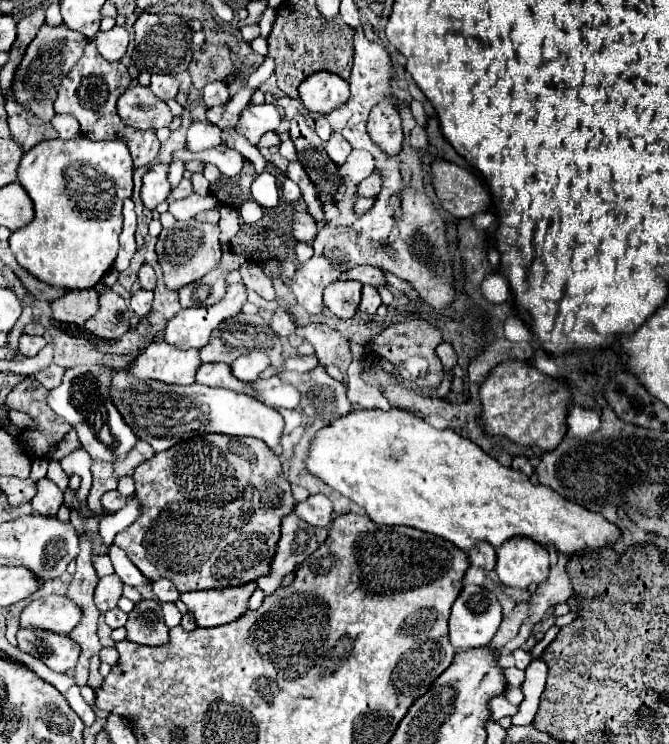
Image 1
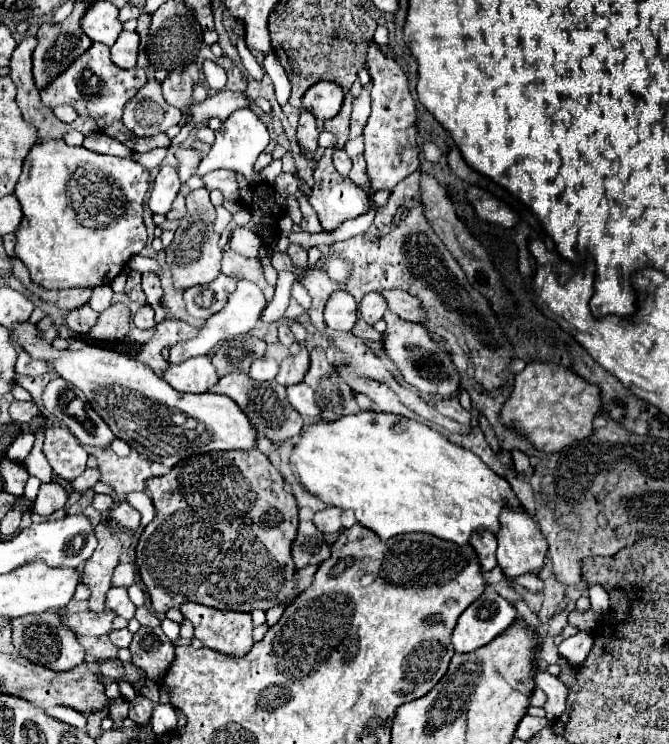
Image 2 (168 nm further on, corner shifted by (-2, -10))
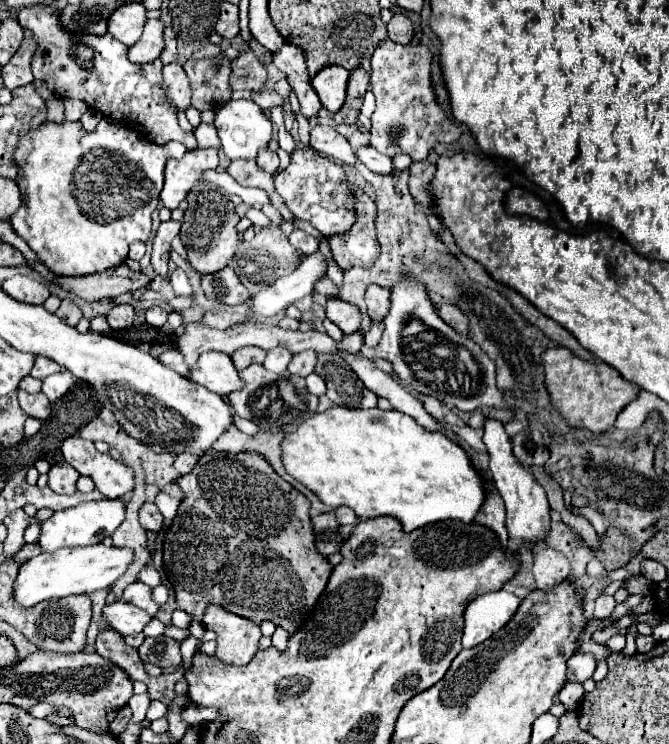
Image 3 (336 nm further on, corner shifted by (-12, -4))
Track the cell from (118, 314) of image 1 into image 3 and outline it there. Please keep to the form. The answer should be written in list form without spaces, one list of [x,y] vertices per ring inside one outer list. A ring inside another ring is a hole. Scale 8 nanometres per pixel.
[[[118,304],[114,306],[110,312],[108,312],[108,324],[112,330],[124,330],[124,328],[130,328],[132,322],[134,322],[134,308],[132,304]]]

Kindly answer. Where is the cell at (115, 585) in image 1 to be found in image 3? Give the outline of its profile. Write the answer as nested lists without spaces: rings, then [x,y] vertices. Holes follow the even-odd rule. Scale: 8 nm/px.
[[[132,582],[126,590],[124,590],[124,594],[122,594],[122,600],[124,602],[130,602],[130,604],[134,604],[134,606],[138,606],[138,608],[142,608],[144,612],[148,612],[148,614],[156,614],[156,610],[160,608],[152,598],[150,598],[150,586],[146,586],[146,584],[142,584],[142,582]]]

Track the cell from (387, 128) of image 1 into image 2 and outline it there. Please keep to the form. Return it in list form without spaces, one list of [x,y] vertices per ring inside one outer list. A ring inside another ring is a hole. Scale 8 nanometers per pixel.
[[[378,44],[368,50],[366,66],[372,78],[372,114],[364,126],[364,158],[374,190],[392,190],[402,178],[410,176],[420,166],[420,148],[416,142],[418,132],[418,110],[414,106],[408,76],[402,66],[392,58],[384,56]]]

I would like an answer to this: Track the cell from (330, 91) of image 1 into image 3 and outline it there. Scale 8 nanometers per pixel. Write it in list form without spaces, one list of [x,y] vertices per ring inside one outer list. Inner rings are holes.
[[[326,66],[318,76],[312,80],[312,88],[316,90],[322,106],[332,114],[338,112],[346,100],[346,86],[348,86],[350,72],[340,66]]]

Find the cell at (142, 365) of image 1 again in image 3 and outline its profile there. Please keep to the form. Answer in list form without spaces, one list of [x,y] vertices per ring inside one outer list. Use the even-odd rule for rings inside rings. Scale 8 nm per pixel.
[[[204,352],[200,360],[188,368],[188,378],[220,396],[242,388],[242,380],[230,356],[222,352]]]

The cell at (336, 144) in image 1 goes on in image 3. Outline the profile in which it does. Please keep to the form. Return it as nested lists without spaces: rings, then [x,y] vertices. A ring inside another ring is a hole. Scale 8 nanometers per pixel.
[[[314,126],[310,130],[310,146],[334,160],[346,162],[350,166],[356,164],[356,154],[352,146],[332,126]]]

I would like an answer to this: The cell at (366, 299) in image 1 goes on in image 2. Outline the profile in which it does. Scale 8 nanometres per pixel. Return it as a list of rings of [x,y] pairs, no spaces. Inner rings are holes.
[[[376,292],[366,294],[366,296],[362,298],[362,302],[360,302],[360,314],[362,314],[362,318],[364,318],[368,324],[378,322],[378,320],[384,316],[386,308],[388,308],[388,306],[386,306],[386,300],[382,298],[382,294],[376,294]]]

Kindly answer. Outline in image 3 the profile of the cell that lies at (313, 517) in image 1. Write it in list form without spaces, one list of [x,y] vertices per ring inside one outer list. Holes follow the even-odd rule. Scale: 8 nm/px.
[[[338,506],[336,510],[334,510],[334,516],[336,516],[336,520],[338,520],[338,524],[354,524],[356,520],[358,520],[358,516],[352,512],[352,508],[348,508],[348,506]]]

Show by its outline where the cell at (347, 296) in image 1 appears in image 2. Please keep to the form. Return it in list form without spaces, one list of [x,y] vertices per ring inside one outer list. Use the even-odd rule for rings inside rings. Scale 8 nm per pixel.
[[[334,292],[324,308],[324,322],[340,332],[350,332],[358,318],[358,304],[348,292]]]

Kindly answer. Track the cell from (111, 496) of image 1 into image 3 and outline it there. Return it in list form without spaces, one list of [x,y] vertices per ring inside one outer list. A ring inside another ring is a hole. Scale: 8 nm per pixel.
[[[146,502],[146,504],[138,510],[138,518],[140,518],[140,524],[142,524],[146,530],[158,532],[158,530],[162,528],[162,514],[158,512],[158,508],[156,508],[152,502]]]

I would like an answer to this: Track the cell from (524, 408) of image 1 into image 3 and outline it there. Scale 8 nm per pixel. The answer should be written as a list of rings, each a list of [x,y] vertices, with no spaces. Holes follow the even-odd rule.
[[[548,348],[542,356],[544,386],[550,394],[550,404],[560,412],[570,428],[584,428],[594,434],[606,432],[614,426],[618,412],[632,402],[640,388],[620,376],[618,370],[604,362],[584,362],[568,348]]]

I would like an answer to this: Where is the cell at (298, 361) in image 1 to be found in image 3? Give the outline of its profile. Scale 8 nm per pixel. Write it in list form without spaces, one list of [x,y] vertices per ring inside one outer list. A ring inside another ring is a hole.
[[[308,350],[308,352],[294,354],[294,358],[288,364],[288,372],[300,378],[306,378],[308,374],[314,372],[314,366],[316,366],[316,352]]]

